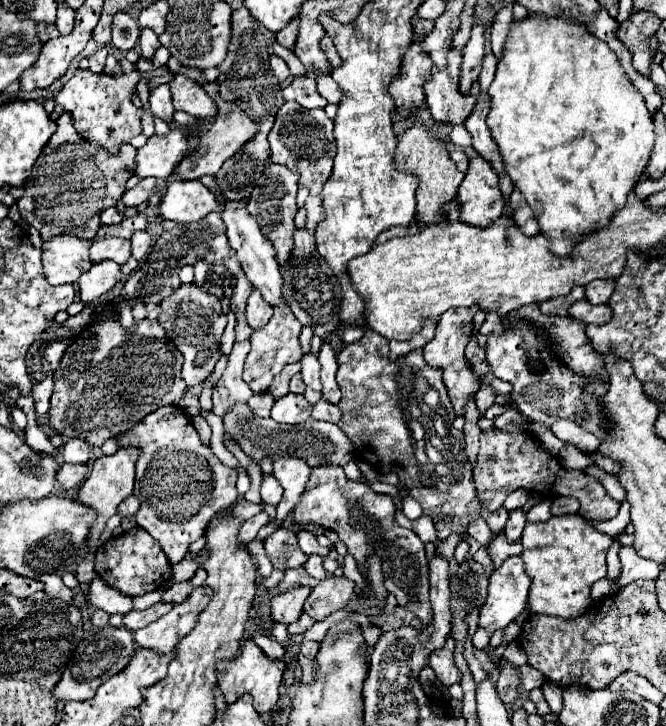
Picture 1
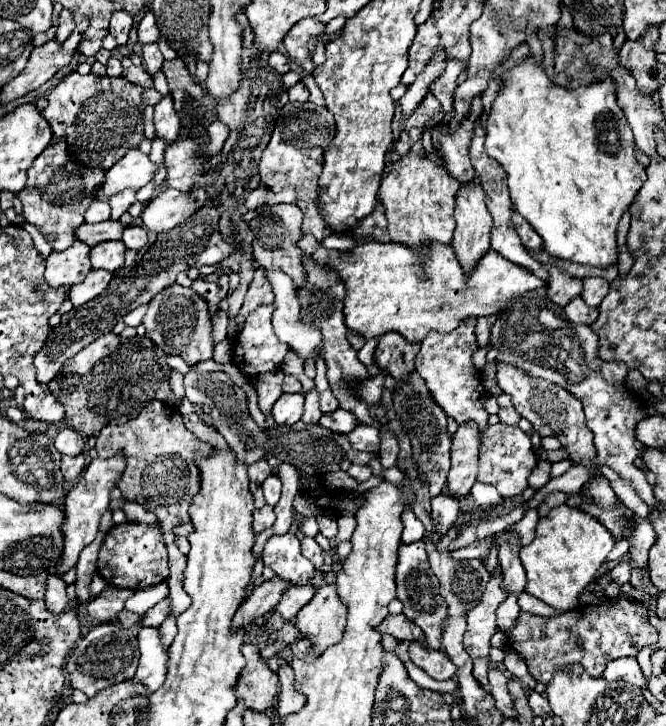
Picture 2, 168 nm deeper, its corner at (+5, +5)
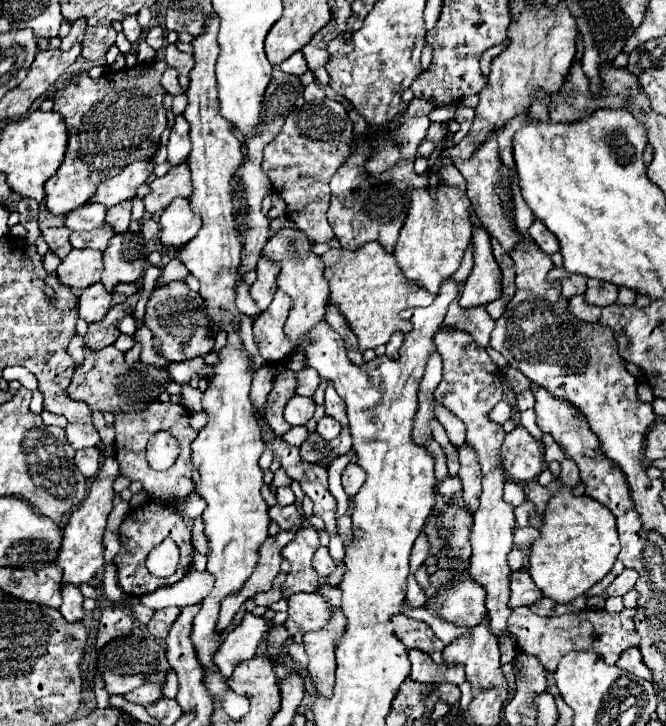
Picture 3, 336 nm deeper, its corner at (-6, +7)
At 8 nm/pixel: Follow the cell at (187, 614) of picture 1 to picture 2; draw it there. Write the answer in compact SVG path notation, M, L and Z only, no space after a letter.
M141 627L137 635L139 645L139 667L135 673L135 681L141 681L147 687L147 695L157 691L167 675L169 651L161 643L159 627Z

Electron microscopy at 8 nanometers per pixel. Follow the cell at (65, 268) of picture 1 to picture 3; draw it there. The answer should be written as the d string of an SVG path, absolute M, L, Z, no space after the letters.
M72 249L70 255L60 263L56 275L58 281L70 289L86 289L100 281L102 269L102 251Z

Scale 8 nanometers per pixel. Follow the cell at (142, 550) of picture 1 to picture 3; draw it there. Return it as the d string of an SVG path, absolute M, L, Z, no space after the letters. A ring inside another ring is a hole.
M148 499L142 507L130 509L130 513L126 515L126 519L120 525L120 551L114 557L114 563L118 567L118 583L122 587L122 591L126 595L132 597L142 597L146 593L152 593L160 587L172 585L176 581L180 581L190 565L192 565L192 555L194 555L194 547L192 547L192 519L184 517L180 511L180 505L184 501L172 501L172 505L168 505L166 501L156 501L156 499ZM164 539L172 539L178 547L180 547L180 565L176 569L176 573L168 579L156 579L148 573L146 569L146 555L150 553L152 547L160 545Z

